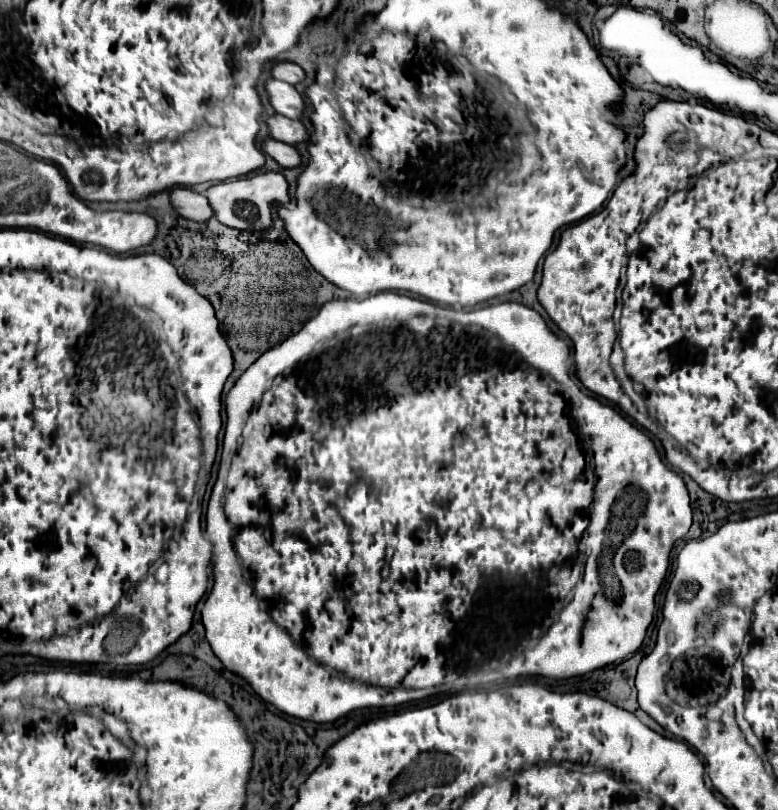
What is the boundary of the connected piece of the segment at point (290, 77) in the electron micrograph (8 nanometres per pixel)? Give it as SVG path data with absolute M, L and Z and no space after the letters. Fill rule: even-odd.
M278 62L272 68L272 76L276 80L282 80L282 82L298 84L298 82L302 82L306 78L306 72L298 64L294 64L294 62Z

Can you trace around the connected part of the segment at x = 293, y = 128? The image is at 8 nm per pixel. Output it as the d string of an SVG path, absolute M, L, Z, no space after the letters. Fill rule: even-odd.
M276 114L274 118L268 120L268 128L276 140L286 142L286 144L302 144L302 142L310 140L310 134L302 122L290 120L280 114Z

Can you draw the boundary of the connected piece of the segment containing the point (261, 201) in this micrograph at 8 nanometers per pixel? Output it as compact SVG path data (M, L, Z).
M264 172L254 178L238 178L232 182L222 182L206 190L206 198L210 204L214 204L216 218L238 230L248 230L248 232L264 232L272 228L272 208L284 206L290 202L290 192L288 192L288 182L282 176L282 172Z

